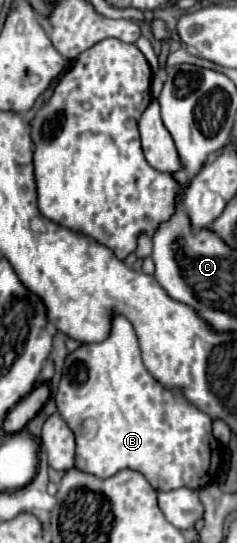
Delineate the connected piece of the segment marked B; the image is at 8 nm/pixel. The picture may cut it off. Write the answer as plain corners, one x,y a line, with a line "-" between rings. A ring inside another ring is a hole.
114,315
112,317
112,327
110,327
110,335
100,341
100,343
82,343
76,351
72,351
66,359
64,359
64,369
62,369
62,379
60,379
60,385
58,385
58,393
56,393
56,405
58,405
58,411
62,415
62,419
68,423
68,427
72,429
72,433
76,435
76,457
74,457
74,467
84,471
84,473
90,473
98,479
108,479
112,477
114,473
118,473
120,469
132,469
132,471
138,471
142,473
148,483
156,489
156,491
170,491
170,489
180,489
180,487
188,487
188,489
202,489
206,487
208,483
212,483
214,475
216,475
216,469
212,467
212,445
218,445
218,441
214,443
212,439
212,419
200,411
196,405
192,405
184,393
176,387
164,387
160,385
150,373
148,369
144,367
142,363
142,357
140,357
140,347
138,347
138,339
136,339
136,333
134,333
134,327
132,323
124,317
124,315

